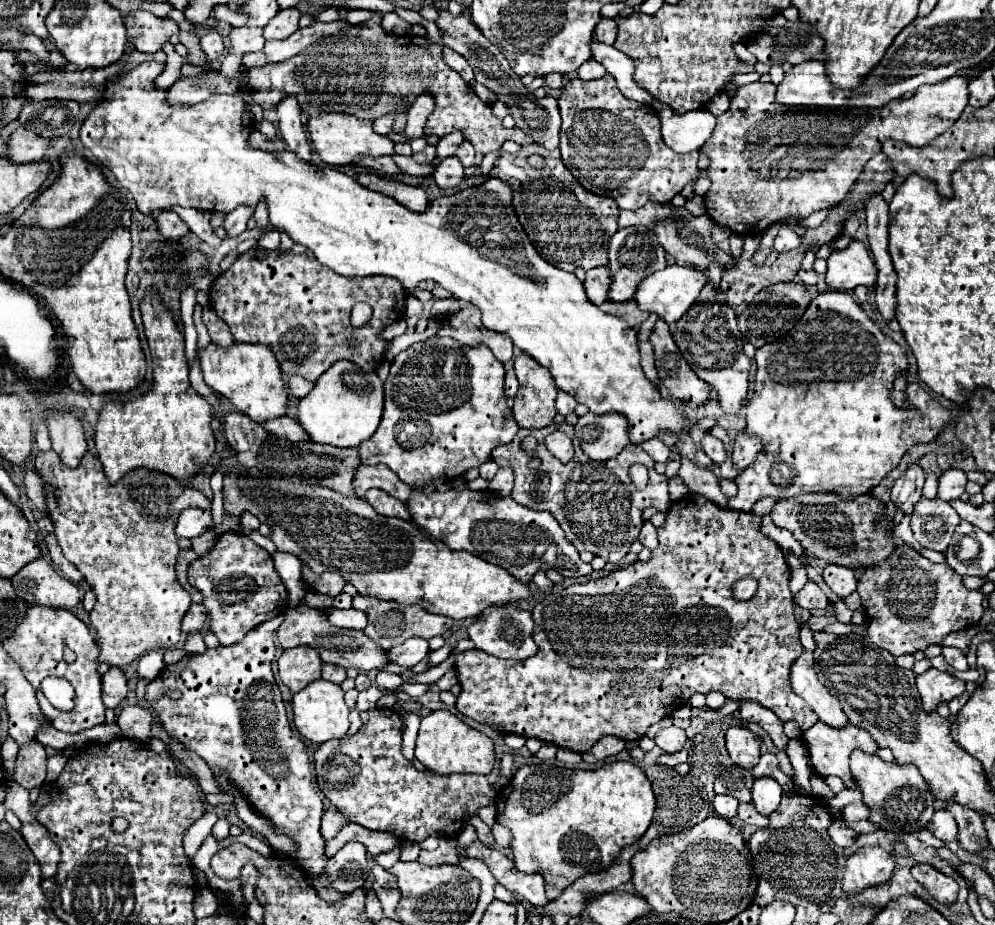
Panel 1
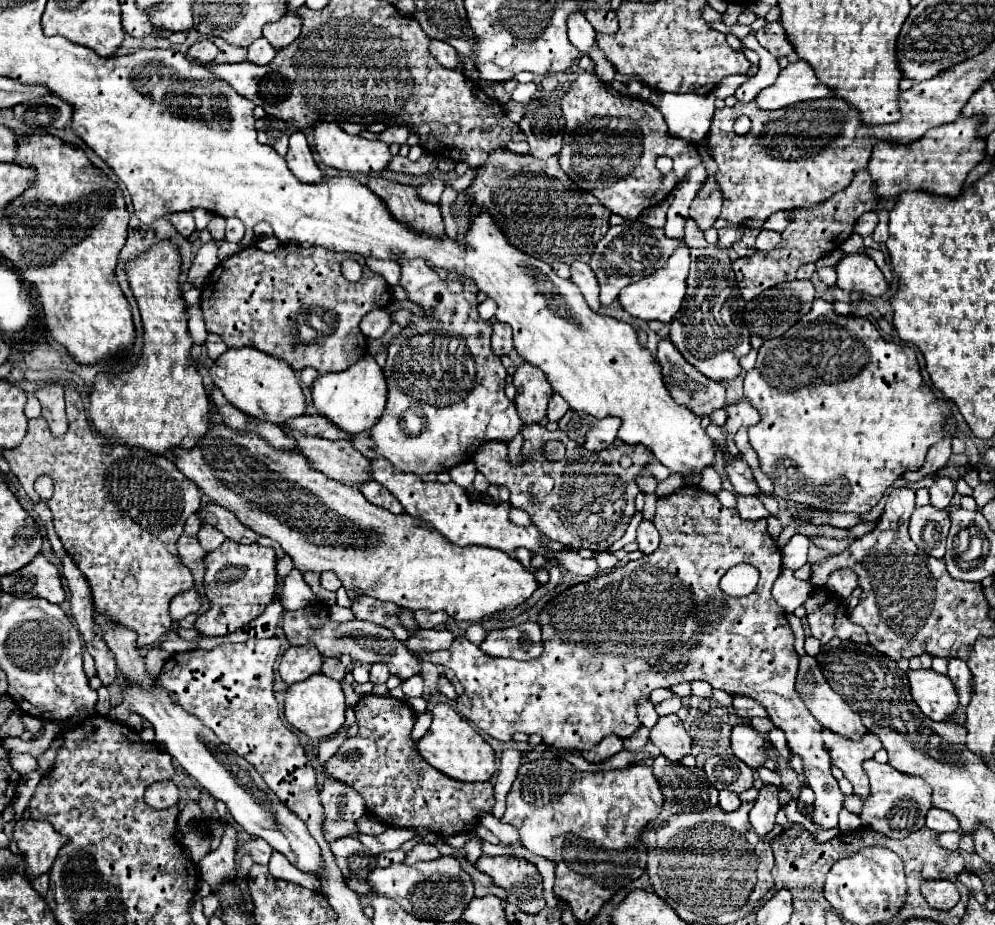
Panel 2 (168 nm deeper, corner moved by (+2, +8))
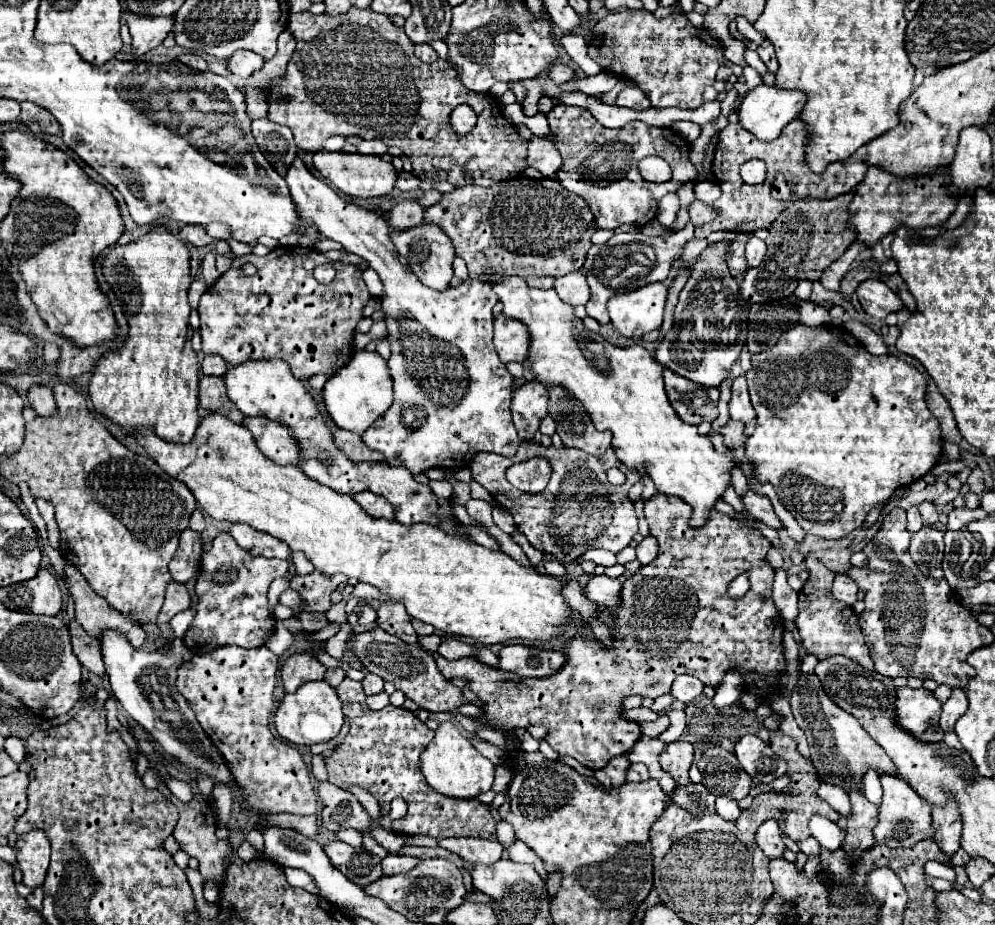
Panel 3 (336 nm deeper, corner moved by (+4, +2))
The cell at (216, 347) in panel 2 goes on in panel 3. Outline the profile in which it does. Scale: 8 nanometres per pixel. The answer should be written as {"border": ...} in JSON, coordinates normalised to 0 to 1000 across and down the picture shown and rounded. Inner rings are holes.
{"border":[[[205,384],[203,388],[203,403],[205,405],[217,405],[217,408],[223,408],[227,403],[229,395],[227,390],[223,390],[223,386],[219,384]]]}

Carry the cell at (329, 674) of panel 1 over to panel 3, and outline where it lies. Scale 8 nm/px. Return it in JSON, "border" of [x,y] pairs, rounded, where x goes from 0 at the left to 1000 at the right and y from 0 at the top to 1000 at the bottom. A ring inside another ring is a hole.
{"border":[[[338,721],[338,723],[328,723],[326,736],[328,736],[330,741],[334,741],[334,743],[340,743],[346,732],[348,732],[348,728],[346,728],[342,721]]]}

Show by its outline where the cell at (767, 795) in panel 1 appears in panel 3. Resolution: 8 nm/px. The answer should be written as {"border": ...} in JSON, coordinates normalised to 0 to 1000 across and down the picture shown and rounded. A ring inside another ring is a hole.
{"border":[[[770,885],[762,894],[762,898],[760,898],[760,911],[770,922],[770,926],[774,926],[774,929],[786,926],[786,920],[788,920],[790,914],[784,907],[784,896],[782,896],[782,888],[780,885]]]}

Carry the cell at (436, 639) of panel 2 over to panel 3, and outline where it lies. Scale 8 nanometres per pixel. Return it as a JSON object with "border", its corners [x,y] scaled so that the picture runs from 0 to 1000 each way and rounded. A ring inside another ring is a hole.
{"border":[[[446,686],[444,689],[444,695],[442,695],[442,699],[440,699],[440,706],[444,708],[444,710],[448,710],[448,712],[462,712],[462,710],[472,710],[472,708],[476,708],[476,699],[474,697],[470,697],[470,695],[466,695],[464,691],[460,691],[460,689],[454,689],[454,686]]]}

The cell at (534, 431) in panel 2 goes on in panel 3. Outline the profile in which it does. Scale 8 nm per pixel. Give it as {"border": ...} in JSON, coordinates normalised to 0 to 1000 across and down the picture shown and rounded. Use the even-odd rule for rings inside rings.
{"border":[[[537,475],[525,477],[517,494],[505,494],[501,490],[478,490],[472,501],[476,507],[476,518],[490,529],[496,542],[515,552],[519,570],[531,581],[533,589],[539,594],[557,600],[563,606],[575,606],[589,598],[591,594],[603,591],[615,598],[625,596],[641,574],[641,561],[637,555],[637,544],[631,539],[631,529],[643,520],[643,514],[637,507],[629,507],[631,514],[627,524],[615,524],[609,518],[609,503],[601,494],[595,494],[583,485],[573,483],[547,483]],[[535,492],[547,492],[555,498],[555,518],[545,533],[525,533],[509,531],[507,533],[507,511],[513,503],[533,496]]]}

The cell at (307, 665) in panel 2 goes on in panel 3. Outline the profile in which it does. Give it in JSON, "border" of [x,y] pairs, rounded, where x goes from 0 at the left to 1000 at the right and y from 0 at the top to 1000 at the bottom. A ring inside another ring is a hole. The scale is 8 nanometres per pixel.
{"border":[[[295,706],[285,715],[281,728],[283,728],[283,738],[287,749],[293,749],[310,736],[326,734],[328,721],[312,706]]]}

